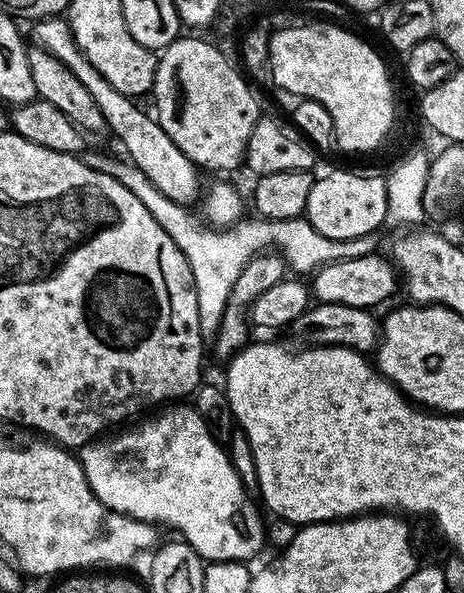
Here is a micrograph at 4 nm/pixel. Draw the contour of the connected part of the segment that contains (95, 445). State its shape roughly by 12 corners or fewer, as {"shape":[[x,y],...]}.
{"shape":[[196,409],[82,446],[105,507],[250,562],[263,521]]}

